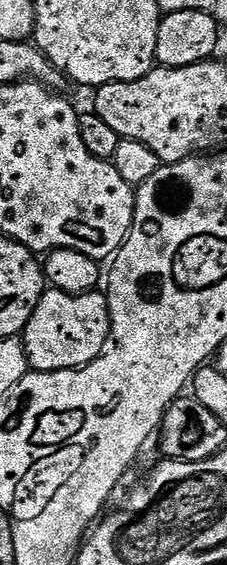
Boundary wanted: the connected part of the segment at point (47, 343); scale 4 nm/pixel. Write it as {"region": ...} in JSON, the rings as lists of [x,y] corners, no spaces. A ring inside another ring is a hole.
{"region":[[[45,289],[40,297],[34,316],[26,324],[22,341],[28,357],[28,365],[36,372],[54,372],[55,370],[77,370],[79,366],[89,366],[102,352],[110,332],[110,312],[108,299],[103,293],[67,294],[61,290]]]}

